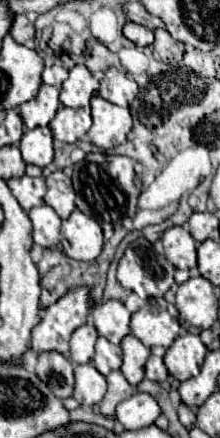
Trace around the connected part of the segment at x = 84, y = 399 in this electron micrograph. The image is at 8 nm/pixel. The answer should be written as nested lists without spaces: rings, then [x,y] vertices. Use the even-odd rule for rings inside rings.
[[[81,364],[75,366],[75,392],[73,398],[81,406],[95,406],[101,402],[101,398],[107,392],[105,376],[97,372],[93,364]]]

